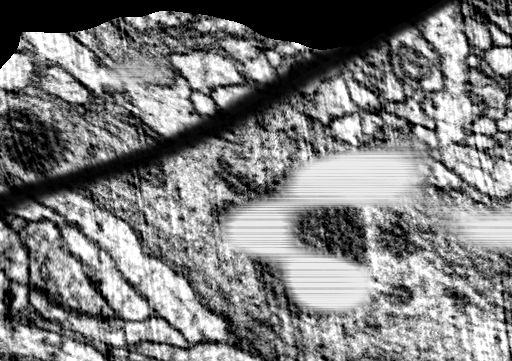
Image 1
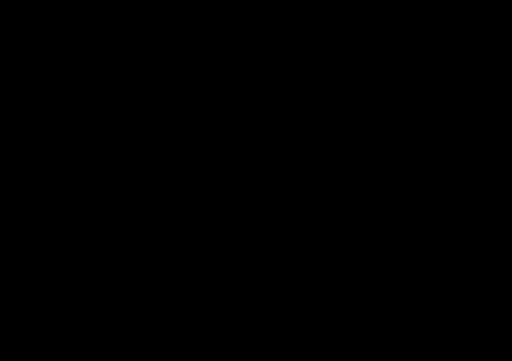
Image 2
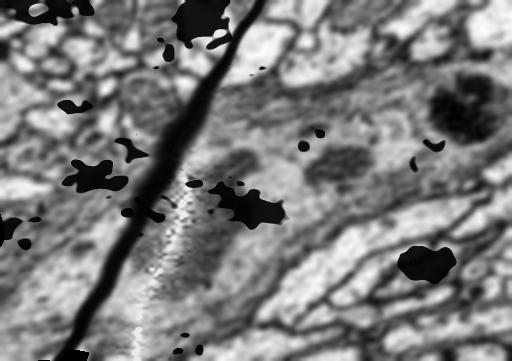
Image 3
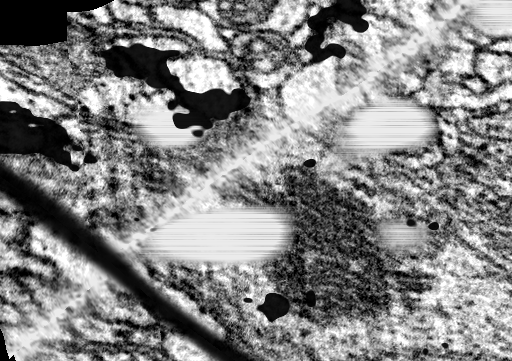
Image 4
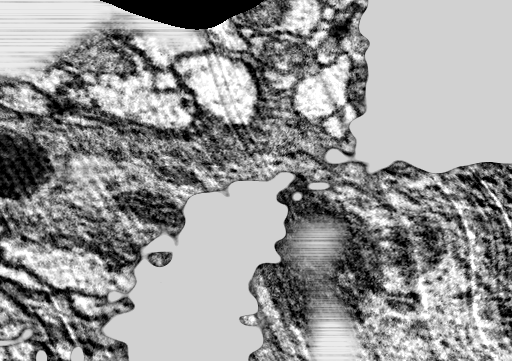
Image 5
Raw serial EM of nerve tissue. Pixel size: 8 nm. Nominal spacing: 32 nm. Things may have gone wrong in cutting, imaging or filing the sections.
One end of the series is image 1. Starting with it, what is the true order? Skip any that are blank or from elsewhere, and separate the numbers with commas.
1, 3, 5, 4

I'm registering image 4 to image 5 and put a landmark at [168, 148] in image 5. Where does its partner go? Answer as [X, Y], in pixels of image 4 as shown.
[156, 150]

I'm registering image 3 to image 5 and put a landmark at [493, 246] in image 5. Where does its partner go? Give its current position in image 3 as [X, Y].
[77, 203]

